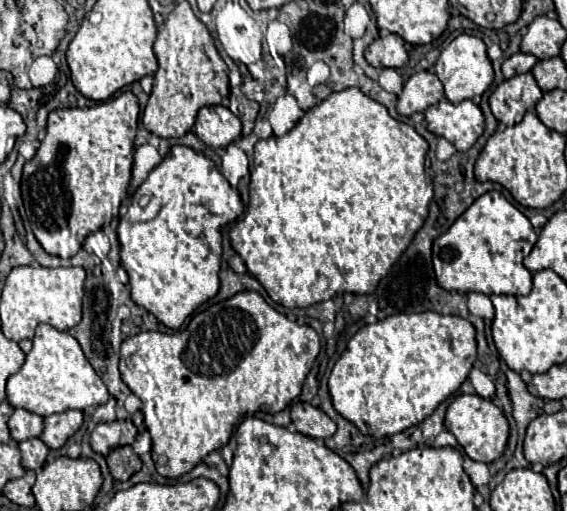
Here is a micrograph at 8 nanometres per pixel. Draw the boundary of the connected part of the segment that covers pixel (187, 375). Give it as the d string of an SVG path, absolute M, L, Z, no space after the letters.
M257 291L237 293L191 317L187 327L177 333L145 331L121 343L121 377L141 399L145 426L151 435L152 460L159 475L177 479L189 473L211 451L230 440L233 425L245 415L269 405L269 411L283 411L301 395L303 381L319 355L321 339L309 325L299 325L277 313Z

